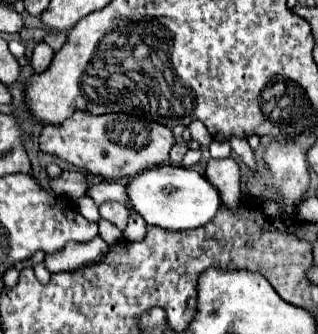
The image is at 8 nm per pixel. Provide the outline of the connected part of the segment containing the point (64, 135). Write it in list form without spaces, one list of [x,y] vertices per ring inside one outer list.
[[[76,110],[62,124],[46,124],[40,134],[40,150],[60,156],[76,168],[102,176],[104,180],[126,180],[140,176],[140,172],[146,172],[148,168],[166,164],[172,144],[172,130],[162,124],[130,114],[96,116],[86,110]]]

